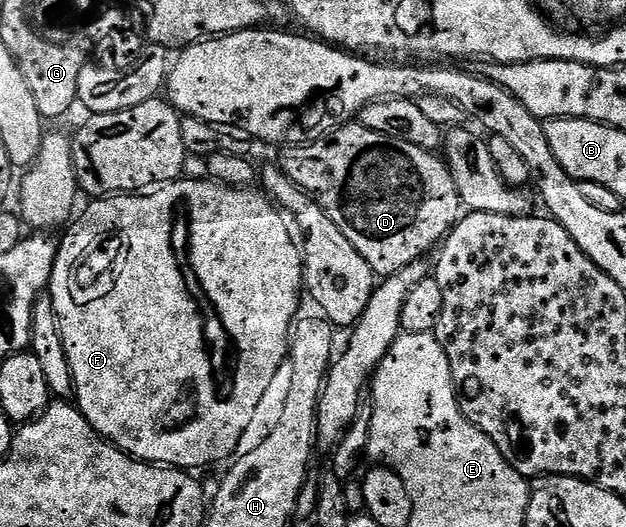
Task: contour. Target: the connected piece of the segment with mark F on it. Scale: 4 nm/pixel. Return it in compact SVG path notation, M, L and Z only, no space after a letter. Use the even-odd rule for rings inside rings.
M212 179L185 180L170 181L140 195L110 195L90 200L88 202L90 205L82 211L81 218L79 213L76 220L64 230L65 238L60 238L47 293L53 298L63 347L67 351L67 363L71 363L75 404L87 419L87 423L91 423L91 427L99 436L139 461L148 461L162 467L197 471L193 469L213 465L224 457L232 458L238 452L237 444L240 443L241 436L248 431L249 424L252 423L265 392L272 387L281 365L283 369L286 364L294 322L299 317L297 308L301 305L301 293L303 297L305 266L300 244L295 240L294 230L286 214L278 209L264 192L253 187L223 185ZM113 225L125 231L131 243L131 255L125 257L129 261L129 269L123 273L119 273L119 269L109 265L107 261L89 261L91 241L99 237L101 231L107 231ZM85 249L87 255L83 255L83 261L79 261L77 267L71 271L75 259L79 259ZM101 265L105 267L103 273L99 273Z

